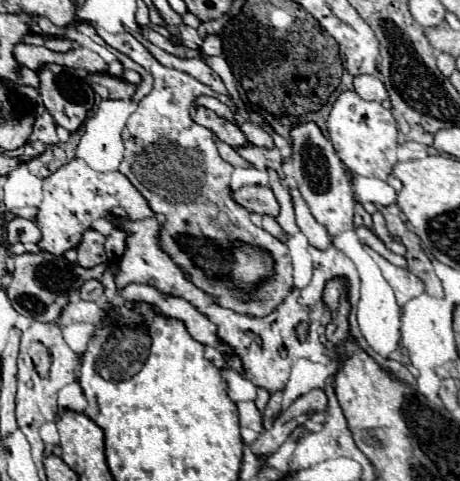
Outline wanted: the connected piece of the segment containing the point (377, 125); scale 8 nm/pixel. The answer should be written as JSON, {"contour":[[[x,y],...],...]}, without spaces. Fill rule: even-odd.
{"contour":[[[353,89],[343,91],[327,119],[329,139],[343,165],[361,177],[387,179],[397,163],[397,127],[393,115],[377,101],[363,101]]]}

